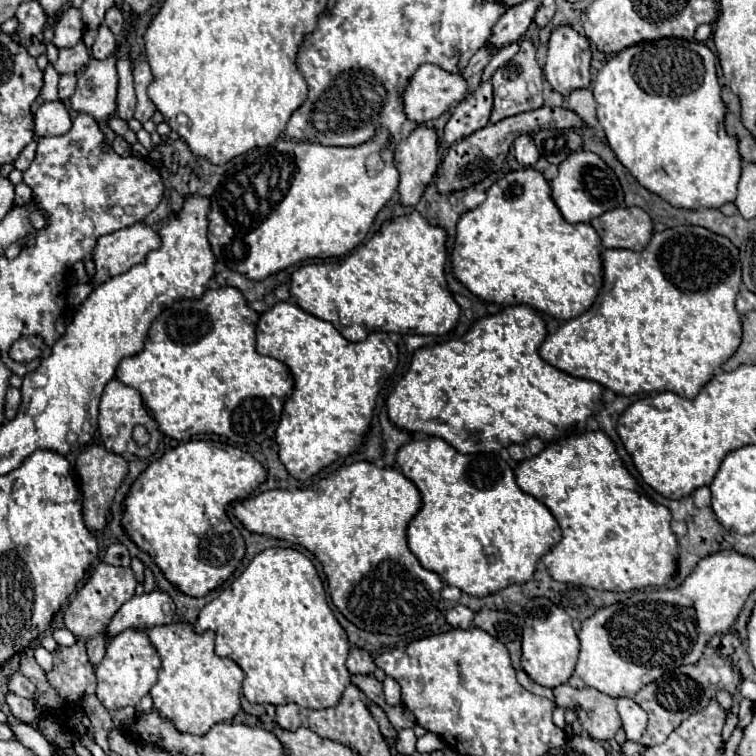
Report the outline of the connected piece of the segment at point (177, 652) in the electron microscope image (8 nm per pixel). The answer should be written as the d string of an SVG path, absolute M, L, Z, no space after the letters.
M187 622L155 626L149 630L151 646L161 656L159 680L151 688L153 708L175 724L183 734L203 736L215 724L229 722L241 710L241 682L243 670L229 658L219 658L213 652L215 634L211 630L195 634Z

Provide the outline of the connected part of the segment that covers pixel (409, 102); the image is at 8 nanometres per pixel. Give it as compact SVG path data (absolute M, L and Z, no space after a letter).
M423 64L407 82L407 86L401 90L401 102L403 102L403 114L413 122L429 122L437 116L441 116L445 110L449 110L453 104L465 100L467 96L467 82L461 78L461 74L449 74L433 64Z

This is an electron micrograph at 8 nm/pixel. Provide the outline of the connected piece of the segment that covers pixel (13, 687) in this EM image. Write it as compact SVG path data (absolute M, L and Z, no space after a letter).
M15 672L9 680L9 690L21 698L29 698L35 700L37 698L37 688L33 686L33 682L29 682L29 678L25 678L21 672Z

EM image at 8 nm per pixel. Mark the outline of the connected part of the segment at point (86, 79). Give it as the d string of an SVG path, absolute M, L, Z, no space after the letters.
M115 54L105 62L89 60L77 80L77 90L71 96L71 108L83 114L91 114L97 120L107 120L115 114L117 104L117 70Z

